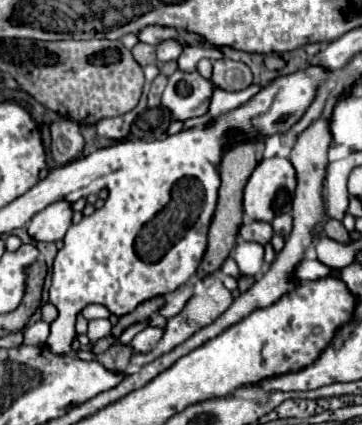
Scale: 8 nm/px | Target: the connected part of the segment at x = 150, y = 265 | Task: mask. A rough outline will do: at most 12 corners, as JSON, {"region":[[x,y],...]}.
{"region":[[329,71],[275,79],[245,107],[55,169],[107,187],[55,257],[49,349],[75,317],[169,295],[207,247],[227,131],[301,119]]}

